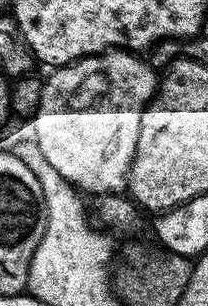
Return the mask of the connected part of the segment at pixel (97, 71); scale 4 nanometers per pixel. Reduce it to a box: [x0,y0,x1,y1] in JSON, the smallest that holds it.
[33,50,157,196]

